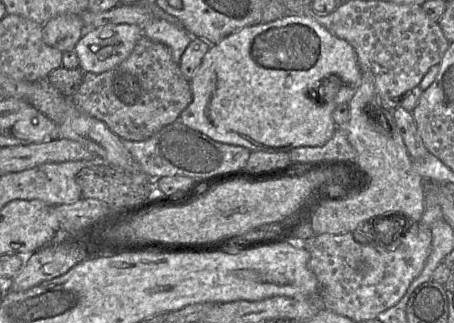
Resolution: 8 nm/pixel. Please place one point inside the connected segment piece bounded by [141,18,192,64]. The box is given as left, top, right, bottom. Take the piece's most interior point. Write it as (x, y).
(177, 39)

